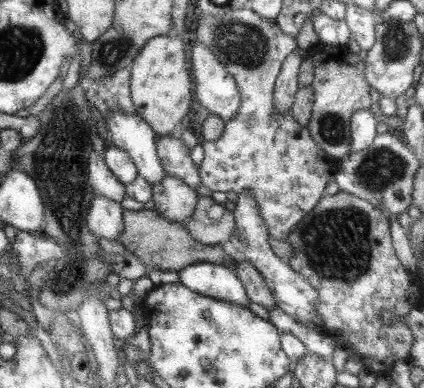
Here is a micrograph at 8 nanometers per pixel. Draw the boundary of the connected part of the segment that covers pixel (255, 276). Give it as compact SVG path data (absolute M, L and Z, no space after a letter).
M239 261L235 266L231 267L231 270L237 273L237 277L244 285L251 302L267 308L268 311L278 307L273 299L273 293L265 283L261 272L254 265L251 265L249 261Z

